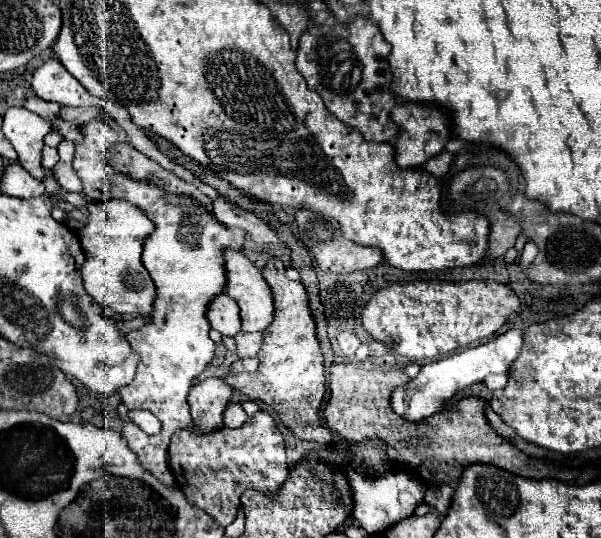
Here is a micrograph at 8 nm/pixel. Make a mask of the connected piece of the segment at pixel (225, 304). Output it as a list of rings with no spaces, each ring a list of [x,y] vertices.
[[[216,295],[206,311],[206,317],[210,325],[220,331],[222,335],[234,337],[240,331],[240,315],[238,315],[238,305],[228,297],[228,295]]]

